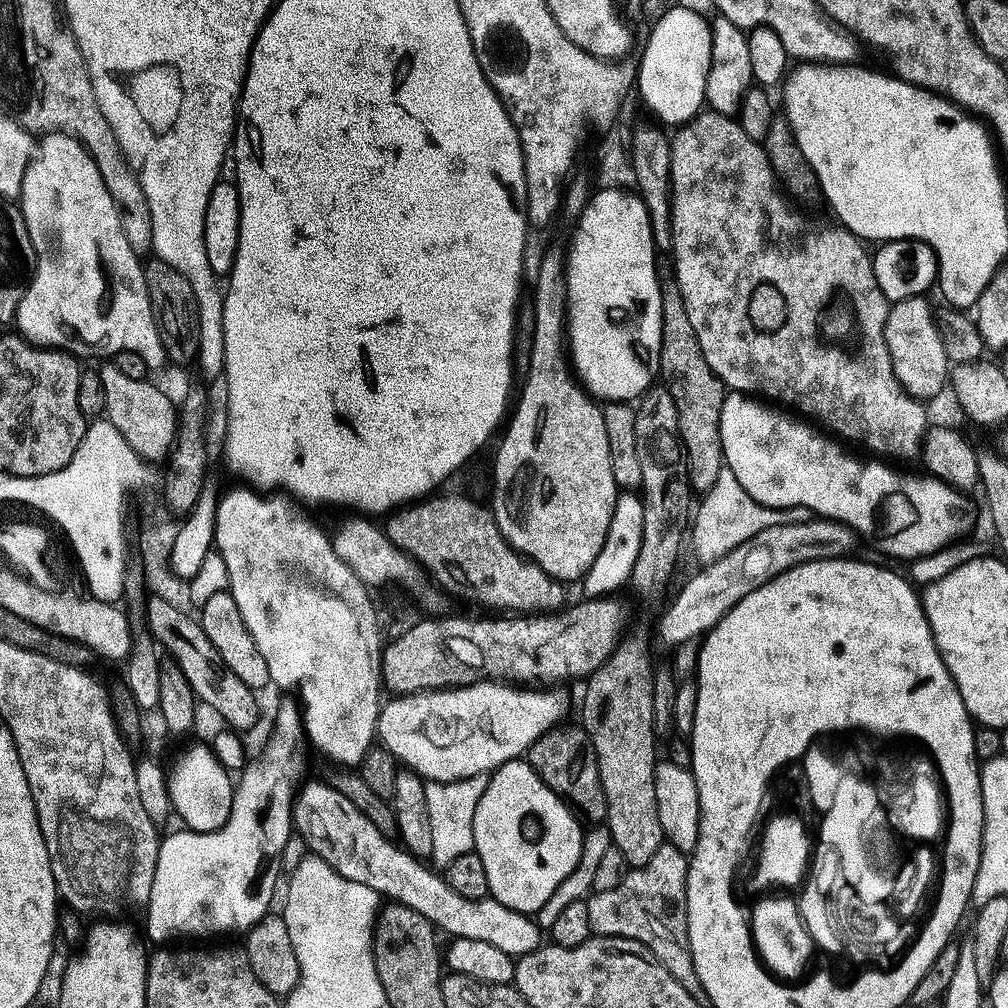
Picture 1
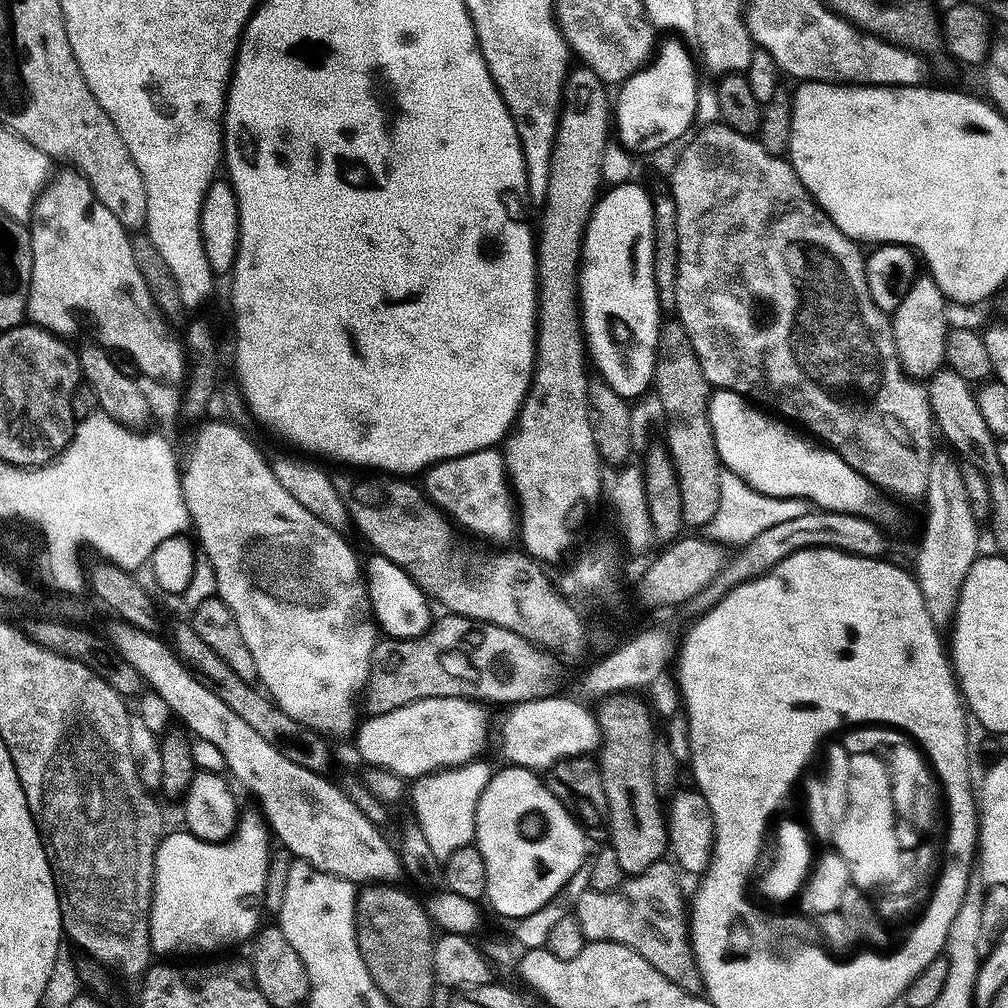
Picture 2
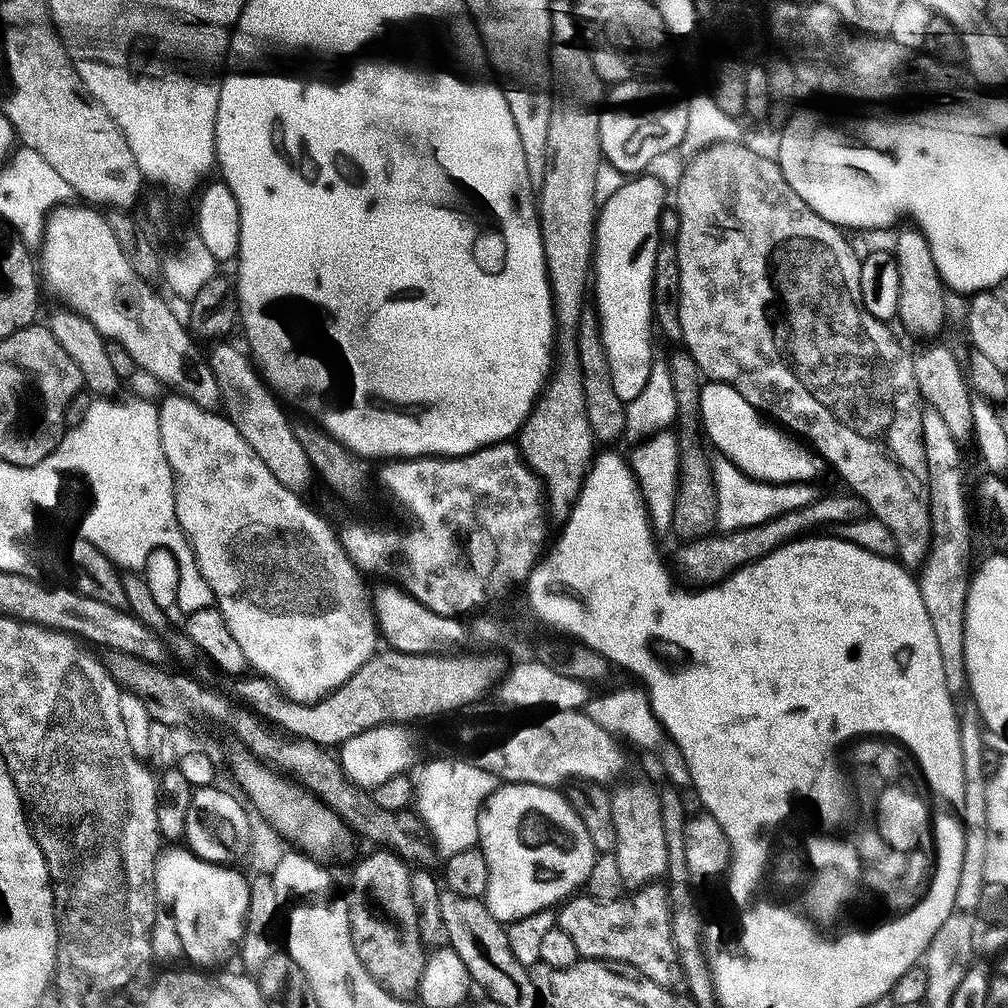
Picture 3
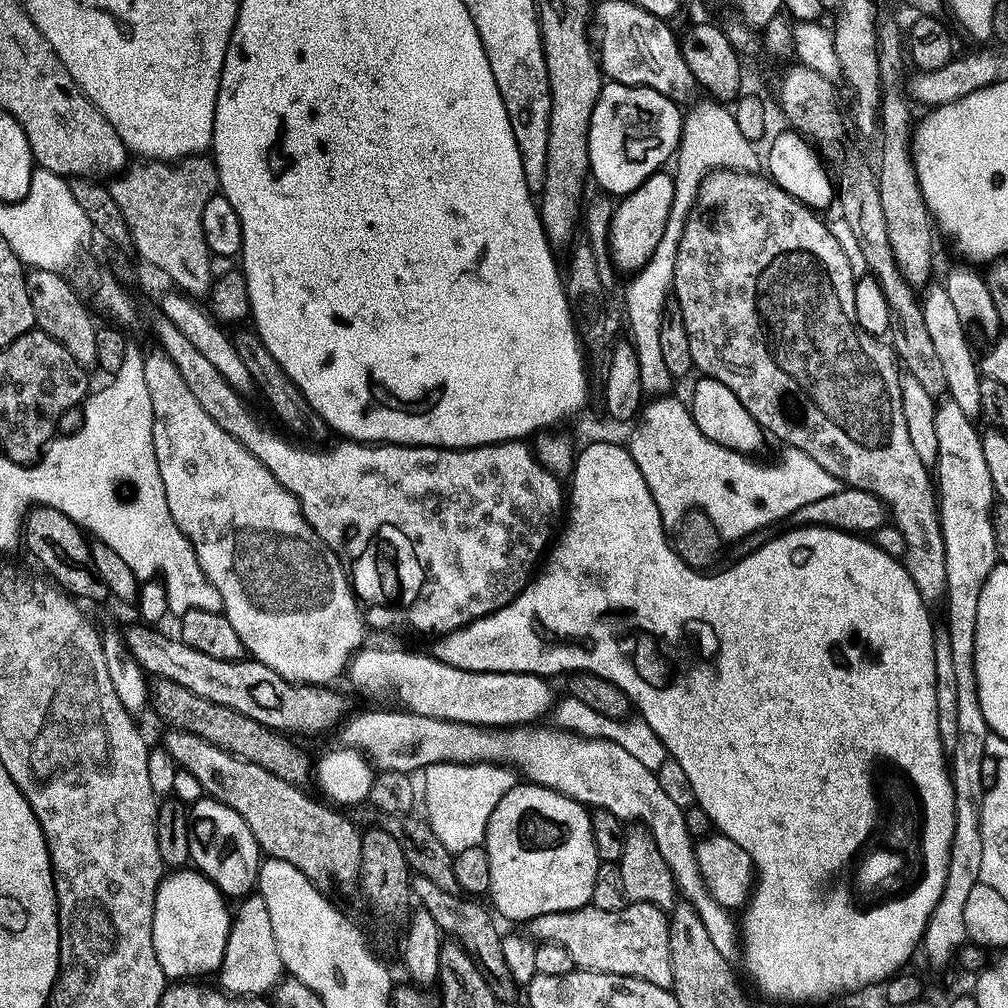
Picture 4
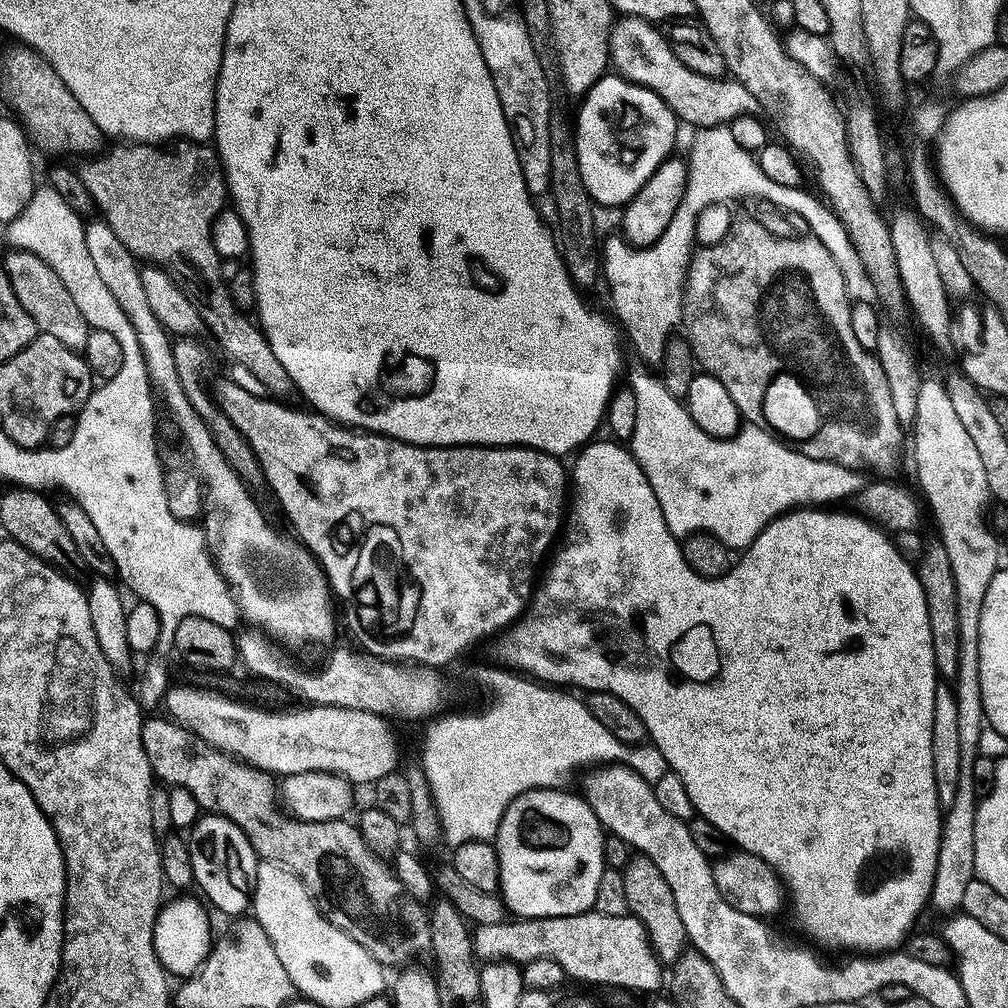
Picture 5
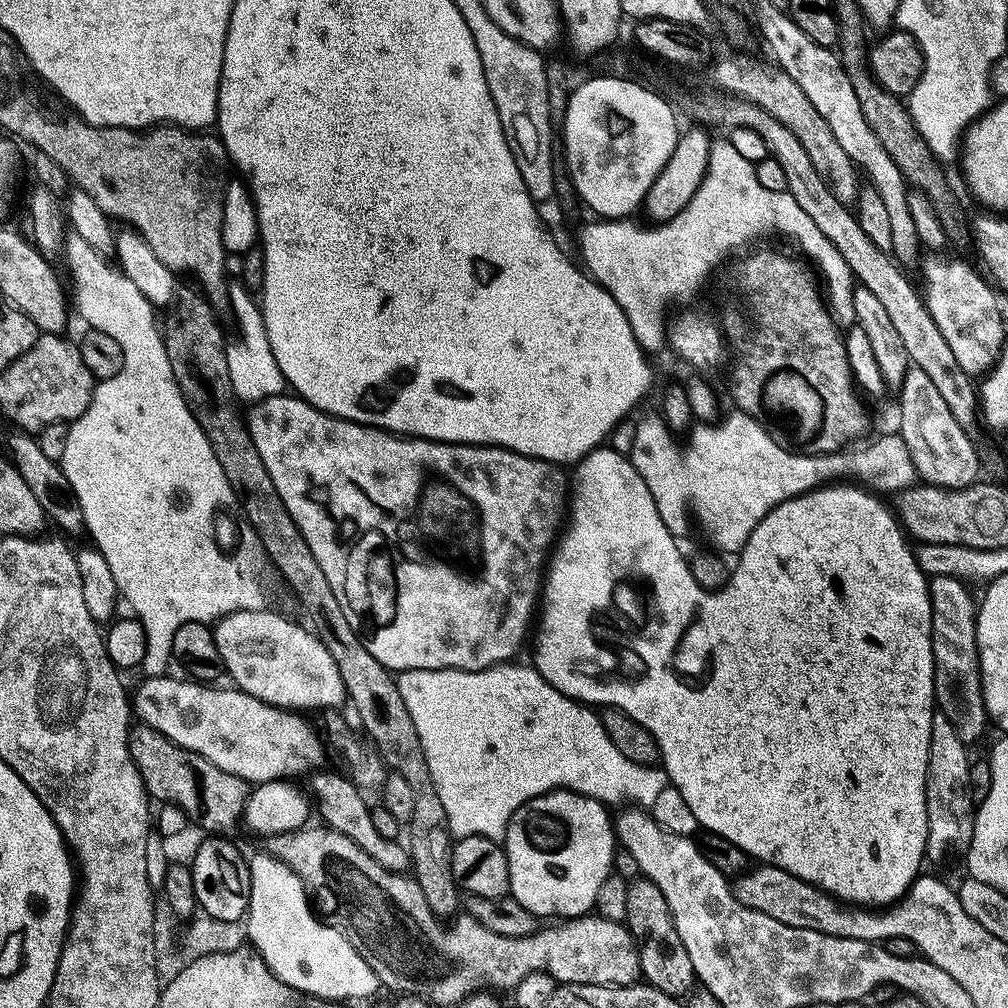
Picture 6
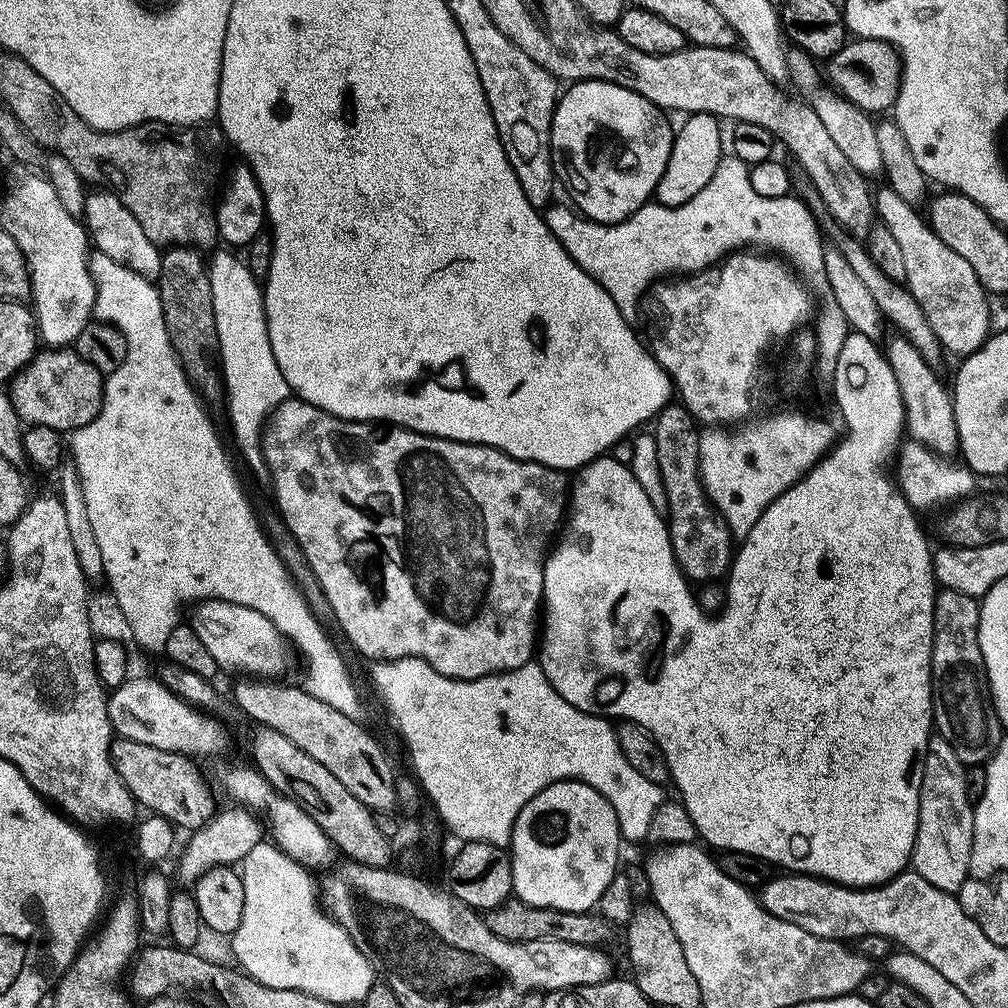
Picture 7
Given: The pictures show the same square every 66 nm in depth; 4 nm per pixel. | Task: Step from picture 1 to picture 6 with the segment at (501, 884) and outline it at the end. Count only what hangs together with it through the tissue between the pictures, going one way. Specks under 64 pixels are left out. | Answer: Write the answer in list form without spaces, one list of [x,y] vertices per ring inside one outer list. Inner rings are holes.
[[[557,790],[532,800],[514,814],[508,827],[506,851],[510,862],[511,897],[535,916],[579,918],[595,909],[602,882],[613,875],[618,851],[618,837],[609,809],[598,800],[580,796],[576,792]]]

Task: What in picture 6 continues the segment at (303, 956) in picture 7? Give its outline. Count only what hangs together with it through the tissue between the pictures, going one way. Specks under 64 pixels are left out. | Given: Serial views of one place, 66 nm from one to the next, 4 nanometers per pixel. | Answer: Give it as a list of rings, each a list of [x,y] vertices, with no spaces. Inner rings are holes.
[[[252,868],[252,905],[246,917],[247,939],[266,966],[286,986],[305,995],[343,1002],[364,1002],[378,989],[374,970],[338,928],[329,928],[314,911],[304,883],[289,868]]]

